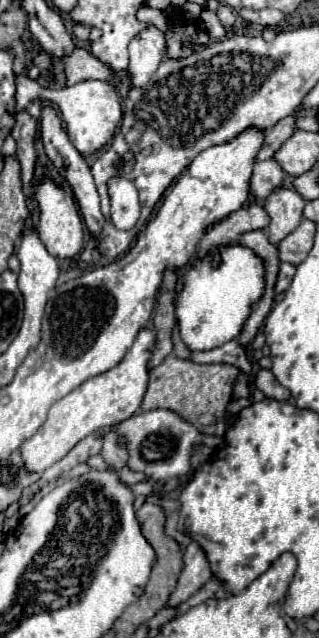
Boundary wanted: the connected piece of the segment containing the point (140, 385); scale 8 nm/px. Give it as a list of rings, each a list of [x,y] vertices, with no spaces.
[[[142,329],[126,357],[114,369],[84,381],[80,387],[76,387],[72,393],[68,393],[64,399],[56,401],[50,407],[46,423],[20,445],[20,455],[26,471],[46,471],[48,467],[58,463],[80,439],[96,433],[98,429],[126,421],[140,409],[148,385],[146,363],[150,359],[150,351],[154,349],[154,335],[156,333],[150,329]]]

